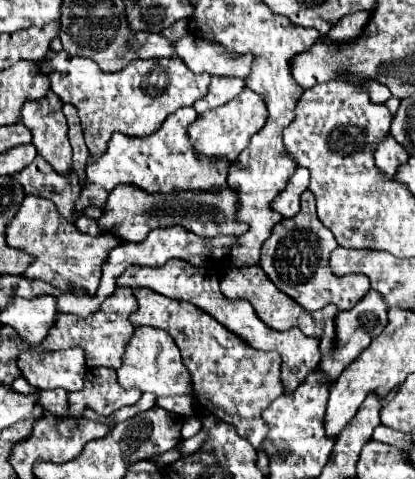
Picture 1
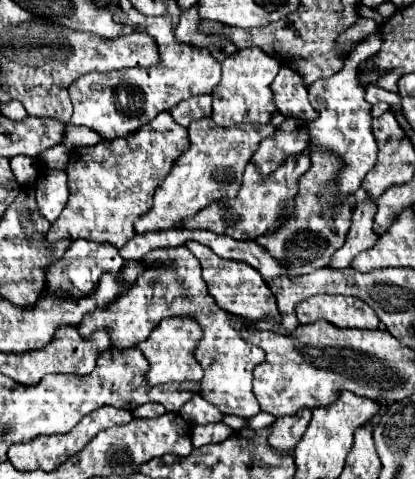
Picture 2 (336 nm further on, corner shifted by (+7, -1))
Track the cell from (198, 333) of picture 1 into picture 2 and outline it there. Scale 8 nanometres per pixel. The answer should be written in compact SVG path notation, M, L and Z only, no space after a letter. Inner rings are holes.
M186 246L160 248L148 252L142 258L142 264L146 266L146 270L116 298L116 302L82 318L78 326L80 336L90 338L90 334L96 330L108 330L114 348L132 348L148 338L148 332L152 332L162 318L198 318L204 332L196 350L196 360L204 368L200 396L212 402L224 414L236 414L242 418L256 416L260 412L260 406L252 392L252 370L256 364L264 362L264 350L246 342L240 336L236 320L242 318L216 306L216 300L208 294L204 286L202 270L194 254Z

